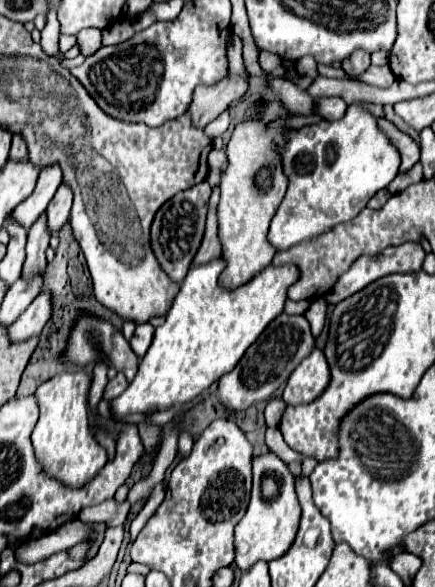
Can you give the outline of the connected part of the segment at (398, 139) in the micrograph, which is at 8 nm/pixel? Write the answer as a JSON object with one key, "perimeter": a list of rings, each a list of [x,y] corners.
{"perimeter":[[[379,119],[379,125],[381,125],[381,129],[385,131],[385,133],[389,133],[389,137],[395,141],[395,145],[397,145],[397,149],[401,151],[401,173],[407,173],[417,161],[419,161],[419,147],[417,147],[417,143],[409,137],[409,135],[405,135],[405,133],[401,133],[391,121],[387,121],[387,119]]]}

